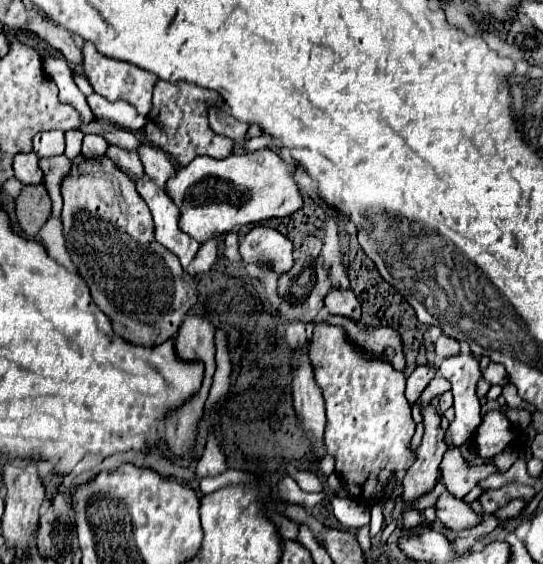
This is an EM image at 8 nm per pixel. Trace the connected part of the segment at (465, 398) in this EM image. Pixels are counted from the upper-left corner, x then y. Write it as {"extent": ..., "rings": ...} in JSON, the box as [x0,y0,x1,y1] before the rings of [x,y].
{"extent":[438,353,482,447],"rings":[[[472,353],[446,357],[442,363],[438,363],[438,371],[452,383],[454,393],[456,419],[450,423],[450,435],[446,437],[446,443],[452,441],[460,447],[474,435],[476,427],[480,425],[480,399],[476,395],[476,387],[482,379],[482,371],[478,357]]]}

